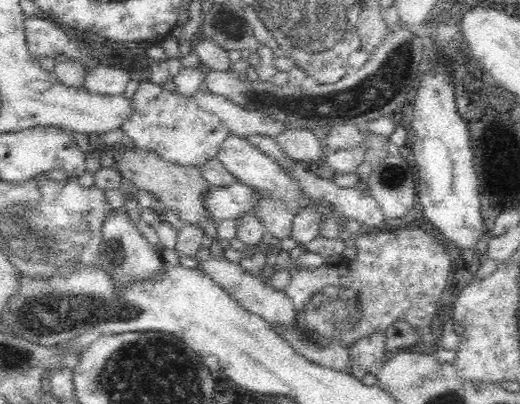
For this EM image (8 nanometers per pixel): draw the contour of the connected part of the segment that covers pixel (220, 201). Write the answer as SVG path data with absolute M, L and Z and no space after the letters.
M239 181L224 187L207 185L202 196L202 207L206 216L218 224L226 218L235 220L247 213L252 214L252 202L259 195L268 197Z

